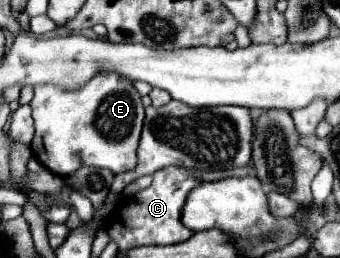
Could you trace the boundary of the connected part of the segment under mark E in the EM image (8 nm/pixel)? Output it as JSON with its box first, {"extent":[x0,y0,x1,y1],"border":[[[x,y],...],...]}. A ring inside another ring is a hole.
{"extent":[31,71,145,177],"border":[[[101,71],[77,91],[63,91],[53,85],[37,85],[31,107],[35,119],[35,137],[31,141],[31,149],[35,157],[41,161],[41,165],[45,165],[55,175],[67,177],[81,165],[111,169],[113,173],[125,173],[137,165],[137,145],[141,137],[145,109],[141,103],[141,95],[133,87],[133,83],[121,77],[119,73]]]}

